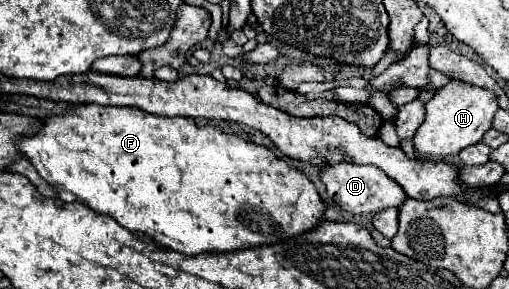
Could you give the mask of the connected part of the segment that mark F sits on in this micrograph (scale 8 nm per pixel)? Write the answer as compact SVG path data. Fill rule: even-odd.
M79 105L73 109L63 111L61 115L49 115L43 119L41 129L25 139L19 139L17 145L21 147L21 153L33 163L37 173L55 189L65 189L75 193L85 205L89 205L97 213L111 215L119 225L123 225L129 231L139 231L149 235L155 243L163 247L171 247L173 251L179 251L183 255L199 255L199 253L227 253L227 251L237 251L243 247L261 247L261 245L271 245L287 237L295 237L299 233L309 231L323 219L325 203L315 191L315 185L297 169L293 169L287 161L275 157L267 147L255 145L249 141L243 141L235 135L223 133L219 127L197 127L193 119L183 119L183 117L163 117L163 115L151 115L145 111L139 111L135 107L103 107L103 105Z

